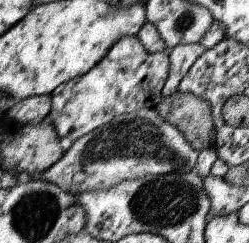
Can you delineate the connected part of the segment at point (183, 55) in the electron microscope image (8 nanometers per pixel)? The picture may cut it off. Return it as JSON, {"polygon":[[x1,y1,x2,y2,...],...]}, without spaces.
{"polygon":[[178,44,169,51,171,67,169,77,162,90,163,97,179,92,181,81,188,75,193,63,205,52,205,47,198,44]]}

